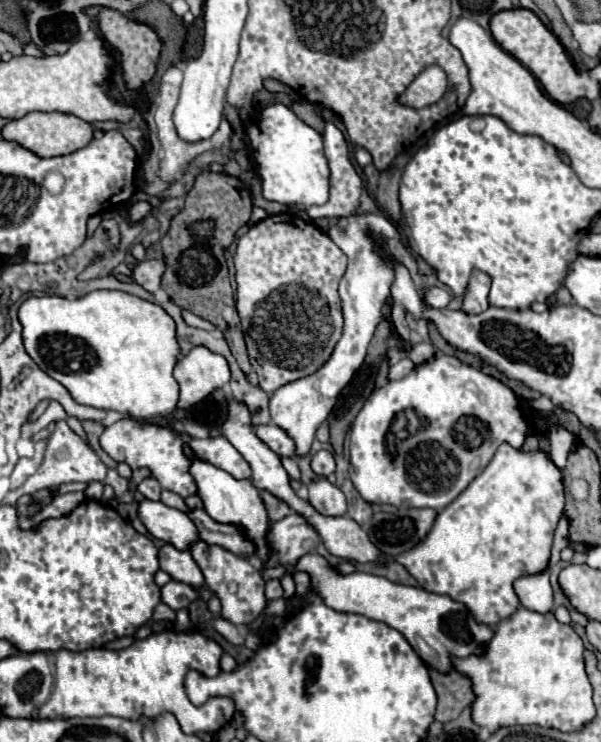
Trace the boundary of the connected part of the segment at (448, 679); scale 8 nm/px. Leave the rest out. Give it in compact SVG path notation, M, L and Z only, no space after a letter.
M431 670L431 682L433 682L437 698L439 698L437 714L435 714L435 720L439 720L439 722L455 720L475 700L471 680L457 670L453 670L449 674Z

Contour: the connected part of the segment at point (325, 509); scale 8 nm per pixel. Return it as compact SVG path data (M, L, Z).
M317 478L307 484L311 506L325 516L343 516L347 512L345 494L327 478Z

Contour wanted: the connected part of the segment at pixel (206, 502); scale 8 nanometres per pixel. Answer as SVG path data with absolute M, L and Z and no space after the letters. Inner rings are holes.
M193 458L193 466L191 466L191 474L197 482L197 496L203 500L203 508L205 512L217 520L217 522L233 522L233 524L241 524L245 526L245 534L249 534L249 538L253 538L253 542L257 542L257 556L261 560L267 560L269 556L269 546L267 546L267 528L269 528L269 518L263 506L263 500L259 496L259 490L245 480L235 480L231 474L227 474L221 468L211 466L209 462L201 462Z

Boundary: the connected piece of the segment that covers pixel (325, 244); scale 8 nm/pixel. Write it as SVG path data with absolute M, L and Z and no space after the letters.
M267 216L253 224L247 234L237 238L233 254L237 280L237 312L241 318L251 366L259 376L259 386L273 394L279 386L305 378L319 370L331 356L343 328L341 300L337 294L339 280L345 274L347 258L343 250L317 226L289 216Z

